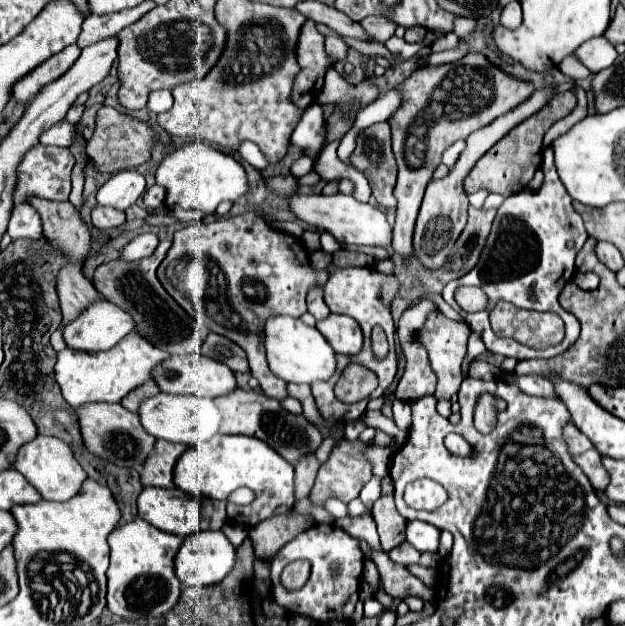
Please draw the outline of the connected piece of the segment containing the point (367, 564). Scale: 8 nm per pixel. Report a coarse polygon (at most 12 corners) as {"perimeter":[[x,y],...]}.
{"perimeter":[[366,559],[363,566],[363,578],[373,588],[376,597],[379,574],[375,563]]}

